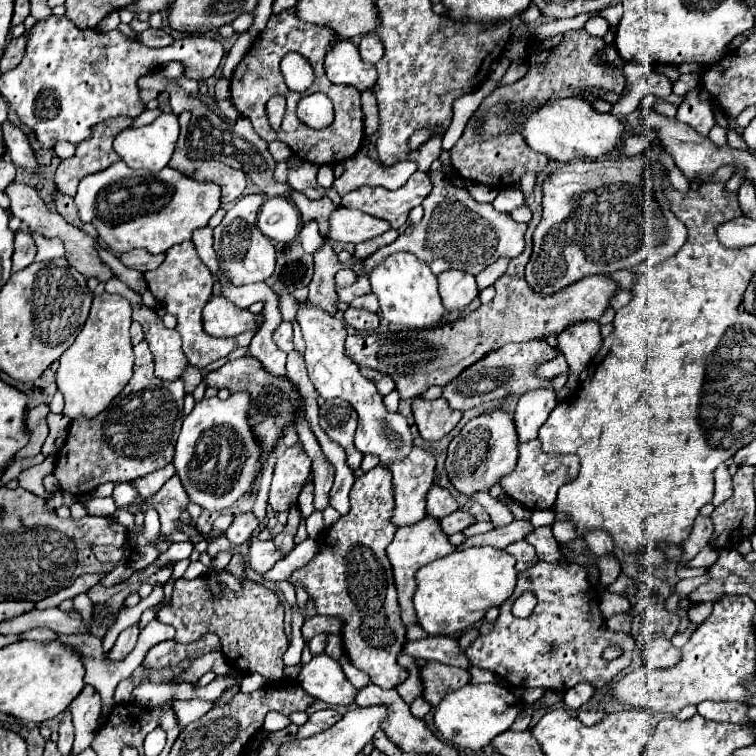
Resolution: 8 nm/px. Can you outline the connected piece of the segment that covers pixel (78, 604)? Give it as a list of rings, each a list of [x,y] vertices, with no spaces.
[[[79,594],[79,596],[75,596],[73,598],[73,606],[81,612],[81,616],[83,616],[83,622],[87,624],[89,622],[89,618],[91,618],[91,600],[89,600],[89,596],[87,594]]]

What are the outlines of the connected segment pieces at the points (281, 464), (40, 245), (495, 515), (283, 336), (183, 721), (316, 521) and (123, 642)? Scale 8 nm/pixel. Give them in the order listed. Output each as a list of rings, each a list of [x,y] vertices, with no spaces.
[[[287,448],[275,464],[269,506],[275,512],[287,512],[311,476],[311,460],[301,448]]]
[[[31,234],[31,236],[33,236],[35,246],[37,246],[37,256],[35,256],[37,262],[63,256],[65,248],[63,248],[63,244],[61,244],[59,240],[47,240],[47,238],[43,238],[41,234]]]
[[[479,492],[473,498],[485,508],[485,512],[489,512],[493,526],[505,526],[505,524],[513,522],[513,514],[509,512],[509,508],[505,504],[501,504],[499,500],[491,498],[489,492]]]
[[[281,322],[275,328],[275,332],[273,332],[273,340],[275,340],[275,344],[283,352],[291,352],[293,350],[293,330],[291,330],[291,322]]]
[[[193,698],[193,700],[185,700],[185,702],[171,702],[171,710],[177,716],[177,724],[179,728],[185,728],[187,724],[199,720],[209,708],[213,708],[211,702]]]
[[[315,510],[315,512],[307,518],[307,534],[309,534],[309,538],[317,538],[323,530],[325,530],[323,516],[321,516],[319,510]]]
[[[137,624],[131,626],[131,628],[127,628],[127,630],[123,630],[123,632],[119,634],[117,642],[113,644],[113,648],[109,650],[107,658],[113,660],[113,662],[123,660],[123,658],[135,648],[135,644],[137,644],[137,636],[139,636],[139,626],[137,626]]]

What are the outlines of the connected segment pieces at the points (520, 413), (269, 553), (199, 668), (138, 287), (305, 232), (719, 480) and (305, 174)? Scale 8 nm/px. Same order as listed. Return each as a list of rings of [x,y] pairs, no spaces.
[[[533,390],[519,398],[519,404],[515,408],[513,420],[519,434],[519,442],[529,442],[537,438],[537,432],[541,424],[547,420],[549,412],[557,404],[557,398],[553,402],[553,390]]]
[[[253,536],[253,538],[249,540],[247,564],[249,564],[255,572],[259,572],[259,574],[267,572],[279,558],[283,558],[283,554],[275,548],[273,540],[263,542],[263,540],[259,540],[257,536]]]
[[[211,652],[211,654],[205,654],[197,660],[193,660],[193,664],[189,666],[187,674],[183,674],[179,680],[185,680],[189,684],[195,684],[205,672],[215,672],[215,674],[227,674],[231,666],[227,664],[227,658],[221,654],[221,652]]]
[[[95,239],[95,248],[97,248],[101,260],[103,260],[111,270],[113,270],[113,274],[117,274],[117,278],[119,278],[121,282],[125,282],[129,288],[133,288],[133,290],[139,292],[139,294],[143,294],[143,292],[147,290],[147,284],[145,284],[141,272],[137,272],[137,270],[127,270],[127,268],[117,260],[117,256],[111,254],[109,248],[101,246],[97,239]]]
[[[307,220],[307,222],[301,224],[299,240],[303,244],[303,250],[309,252],[309,254],[313,254],[323,244],[323,238],[321,238],[319,228],[317,228],[317,220]]]
[[[721,464],[713,474],[715,474],[713,506],[719,506],[719,504],[723,504],[723,502],[733,494],[733,488],[731,488],[731,474],[727,472],[727,466],[725,466],[725,464]]]
[[[307,162],[301,168],[297,168],[297,170],[289,168],[289,180],[287,182],[297,192],[303,192],[309,200],[319,200],[319,198],[327,196],[327,190],[317,184],[317,180],[315,180],[315,172],[317,170],[319,168],[315,164],[307,164]]]

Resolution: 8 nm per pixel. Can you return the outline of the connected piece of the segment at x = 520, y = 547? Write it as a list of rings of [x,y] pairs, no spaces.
[[[525,540],[515,542],[515,544],[509,544],[509,546],[505,548],[505,552],[511,554],[511,556],[517,560],[517,564],[515,564],[517,572],[523,572],[523,570],[527,570],[527,568],[531,568],[531,566],[537,564],[535,550],[533,550],[533,546],[529,546]]]

